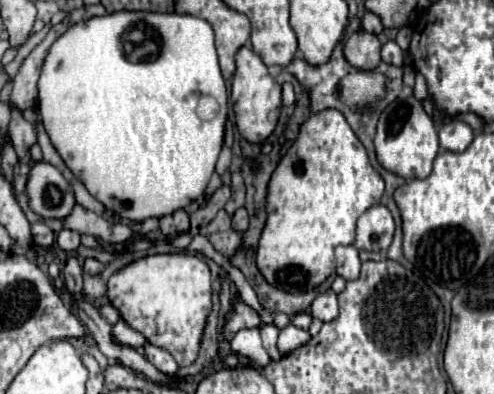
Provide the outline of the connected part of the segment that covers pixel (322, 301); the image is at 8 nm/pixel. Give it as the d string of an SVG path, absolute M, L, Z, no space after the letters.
M326 290L326 292L318 294L316 300L312 302L310 314L314 318L320 318L322 322L330 322L330 320L338 318L338 300L336 300L336 294L332 290Z

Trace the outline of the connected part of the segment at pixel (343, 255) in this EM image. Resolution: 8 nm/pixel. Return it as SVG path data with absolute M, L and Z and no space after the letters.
M338 246L336 248L336 272L344 280L356 280L360 276L360 256L354 246Z

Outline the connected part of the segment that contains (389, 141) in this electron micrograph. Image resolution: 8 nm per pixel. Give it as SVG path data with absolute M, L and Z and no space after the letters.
M404 88L400 96L392 104L388 104L388 108L380 114L374 146L378 162L396 176L412 180L412 178L426 178L432 172L432 162L440 148L438 134L432 118L424 112L420 100L414 98L410 88Z

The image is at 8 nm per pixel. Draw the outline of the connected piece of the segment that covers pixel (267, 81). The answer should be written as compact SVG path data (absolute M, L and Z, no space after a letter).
M242 46L236 52L236 72L234 72L234 82L232 82L232 98L234 98L234 114L236 114L236 126L238 126L240 136L252 144L264 142L276 126L274 118L278 118L278 114L280 114L282 88L268 74L268 68L260 60L260 56L254 50L250 50L248 46Z

